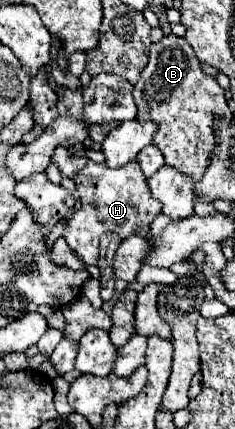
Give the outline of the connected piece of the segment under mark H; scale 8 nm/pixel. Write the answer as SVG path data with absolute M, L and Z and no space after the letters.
M133 160L125 166L115 170L107 168L105 162L87 162L83 170L73 178L77 184L81 210L67 220L63 238L67 240L69 248L79 254L79 258L87 264L97 264L99 258L99 238L105 232L115 232L119 238L127 236L141 236L147 238L147 228L151 220L159 214L157 200L151 200L151 192L147 192L147 180L139 172L139 164Z

